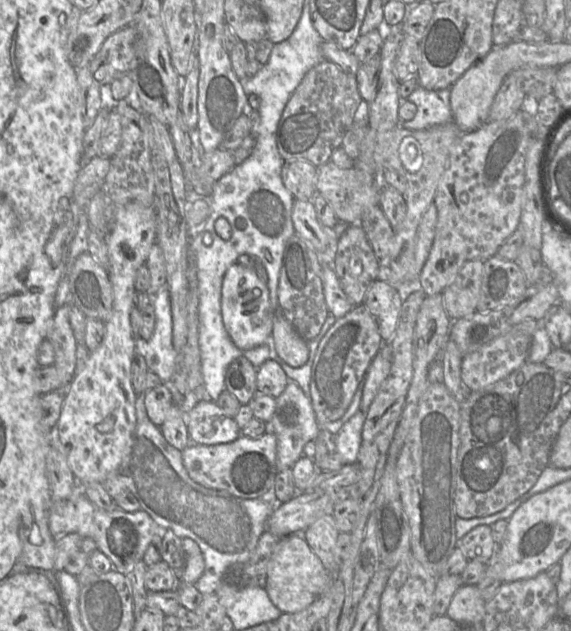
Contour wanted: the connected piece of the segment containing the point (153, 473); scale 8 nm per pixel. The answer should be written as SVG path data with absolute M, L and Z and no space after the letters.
M143 398L135 400L137 425L129 454L117 470L128 490L139 501L141 510L149 514L160 530L171 530L179 538L190 538L199 546L205 569L193 584L204 596L216 590L228 567L249 559L277 502L271 496L245 499L226 491L206 488L188 475L182 452L170 445L147 416Z

